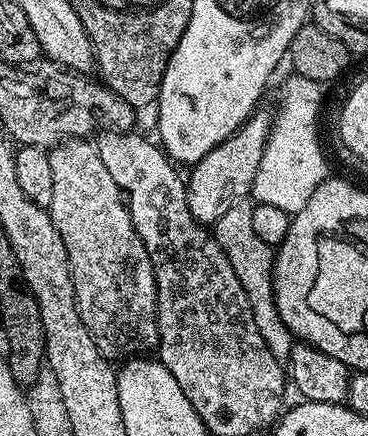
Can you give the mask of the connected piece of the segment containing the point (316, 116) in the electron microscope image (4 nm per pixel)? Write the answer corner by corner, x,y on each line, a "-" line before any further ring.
291,76
284,82
280,90
280,107
274,110
271,119
272,131
269,132
268,143
265,144
265,152
258,165
258,172
252,184
251,197
260,204
270,204
271,207
282,208
289,215
297,214
302,208
306,208
306,200
314,196
314,188
322,184
329,177
328,162
320,151
320,134
316,131
316,125
320,122
320,90
321,83
314,80
306,80
299,76

